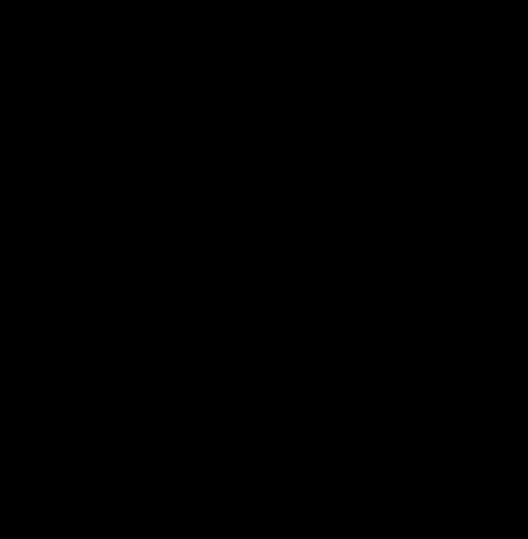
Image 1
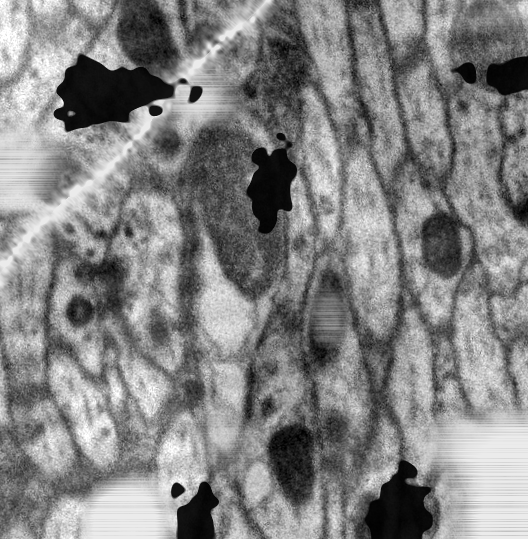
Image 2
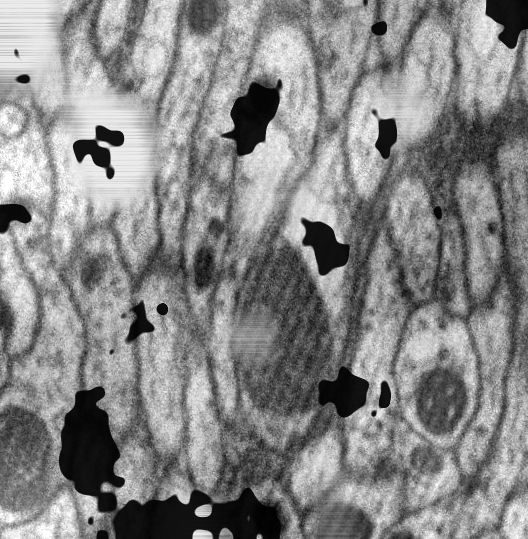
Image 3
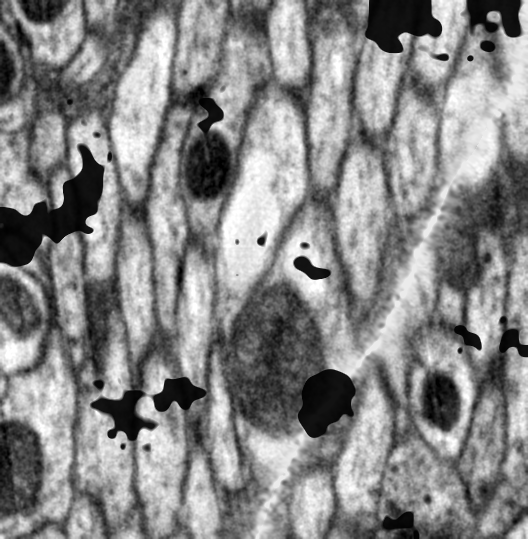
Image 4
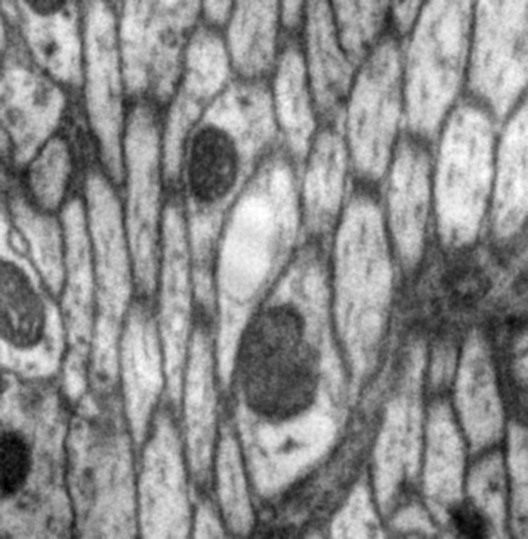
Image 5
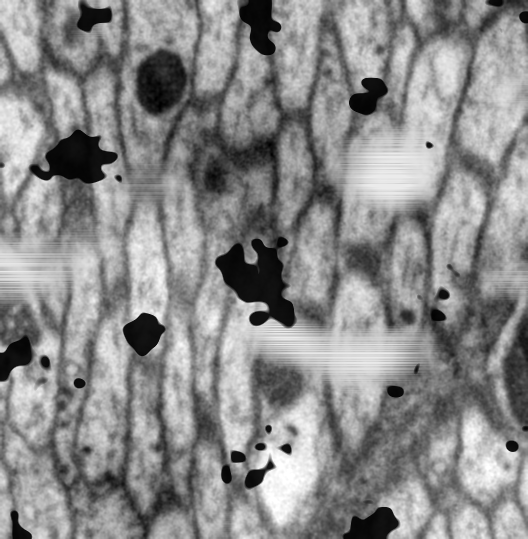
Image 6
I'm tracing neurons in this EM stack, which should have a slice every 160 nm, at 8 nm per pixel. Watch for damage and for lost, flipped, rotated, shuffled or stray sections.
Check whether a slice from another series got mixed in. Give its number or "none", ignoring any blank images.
none

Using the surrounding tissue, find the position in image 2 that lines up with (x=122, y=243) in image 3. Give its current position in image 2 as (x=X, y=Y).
(x=415, y=269)

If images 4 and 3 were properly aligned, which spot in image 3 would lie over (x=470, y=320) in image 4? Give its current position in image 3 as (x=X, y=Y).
(x=466, y=328)

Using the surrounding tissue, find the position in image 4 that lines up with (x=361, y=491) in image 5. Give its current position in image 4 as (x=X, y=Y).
(x=365, y=483)

